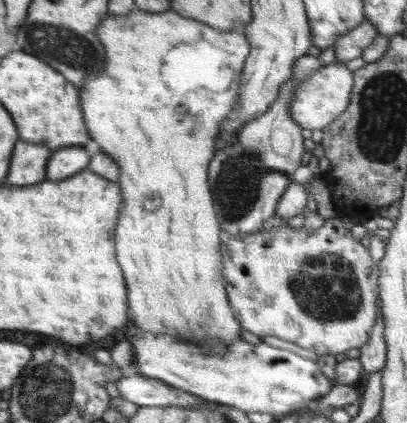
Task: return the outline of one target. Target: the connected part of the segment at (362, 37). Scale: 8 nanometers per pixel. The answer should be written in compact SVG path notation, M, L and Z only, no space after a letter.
M364 18L361 24L341 35L335 42L336 62L345 65L350 60L359 58L376 36L375 26L369 22L368 18Z

